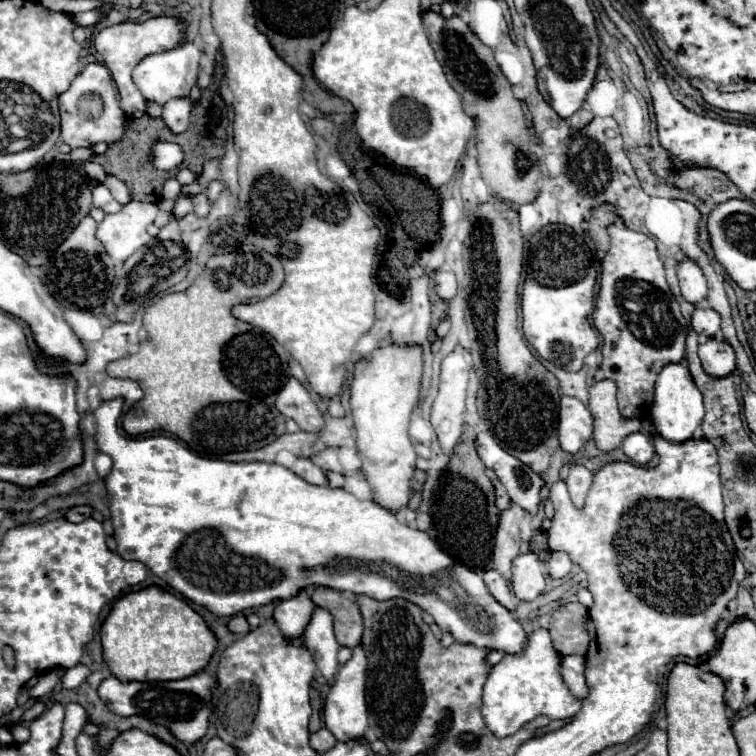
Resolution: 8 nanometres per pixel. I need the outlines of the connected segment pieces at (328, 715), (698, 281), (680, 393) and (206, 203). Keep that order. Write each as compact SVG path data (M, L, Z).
M358 646L344 666L340 666L336 684L330 688L326 702L324 702L324 724L334 734L336 742L350 742L362 740L368 728L368 714L366 714L366 698L364 698L364 682L366 682L366 658L362 646Z
M686 258L684 262L678 264L678 282L682 290L682 298L690 304L700 304L708 296L708 286L702 270L698 268L696 262Z
M680 362L676 366L664 366L656 380L656 394L654 394L654 404L650 410L650 422L652 428L658 432L660 438L680 444L686 440L692 440L696 436L696 430L700 428L704 418L704 406L702 406L702 394L694 386L692 378L688 376L686 362Z
M196 194L196 196L192 198L192 202L194 202L194 214L206 216L206 214L210 212L210 200L208 200L206 194Z

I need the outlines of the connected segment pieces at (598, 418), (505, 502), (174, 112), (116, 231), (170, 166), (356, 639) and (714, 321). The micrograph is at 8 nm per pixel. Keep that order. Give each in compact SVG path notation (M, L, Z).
M612 380L596 382L590 388L588 410L594 418L594 442L602 452L610 452L622 446L628 434L640 432L640 420L624 418L616 406L616 384Z
M486 470L486 474L490 476L490 480L492 480L494 488L496 488L496 506L498 506L500 510L506 510L506 508L510 506L510 498L508 498L508 494L506 494L502 482L496 478L496 474L494 474L492 470Z
M172 98L164 104L162 118L172 132L178 134L178 132L184 132L188 128L192 106L194 106L192 98Z
M132 200L116 214L106 214L106 218L98 224L96 236L108 250L110 258L122 264L136 250L144 248L152 238L146 232L146 226L154 222L158 214L158 206L152 202L136 202Z
M156 140L150 148L150 162L156 170L174 170L182 164L182 148L174 142Z
M316 588L312 594L314 606L328 610L334 618L334 634L340 646L356 648L362 638L362 616L350 596L342 596L330 588Z
M698 308L692 316L692 328L708 338L714 338L720 334L720 314L712 308Z

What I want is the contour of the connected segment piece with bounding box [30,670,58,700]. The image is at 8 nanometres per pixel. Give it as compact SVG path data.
M50 670L50 672L46 672L46 674L42 674L40 676L40 680L38 680L38 684L30 690L30 698L40 698L40 696L44 696L44 694L50 694L52 690L54 690L54 686L58 684L58 676L56 676L56 670Z

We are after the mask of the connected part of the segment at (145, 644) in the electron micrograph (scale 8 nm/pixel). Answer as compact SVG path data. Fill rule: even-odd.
M158 586L130 592L110 610L100 630L104 660L120 682L182 680L206 668L218 640L204 618L184 600Z

